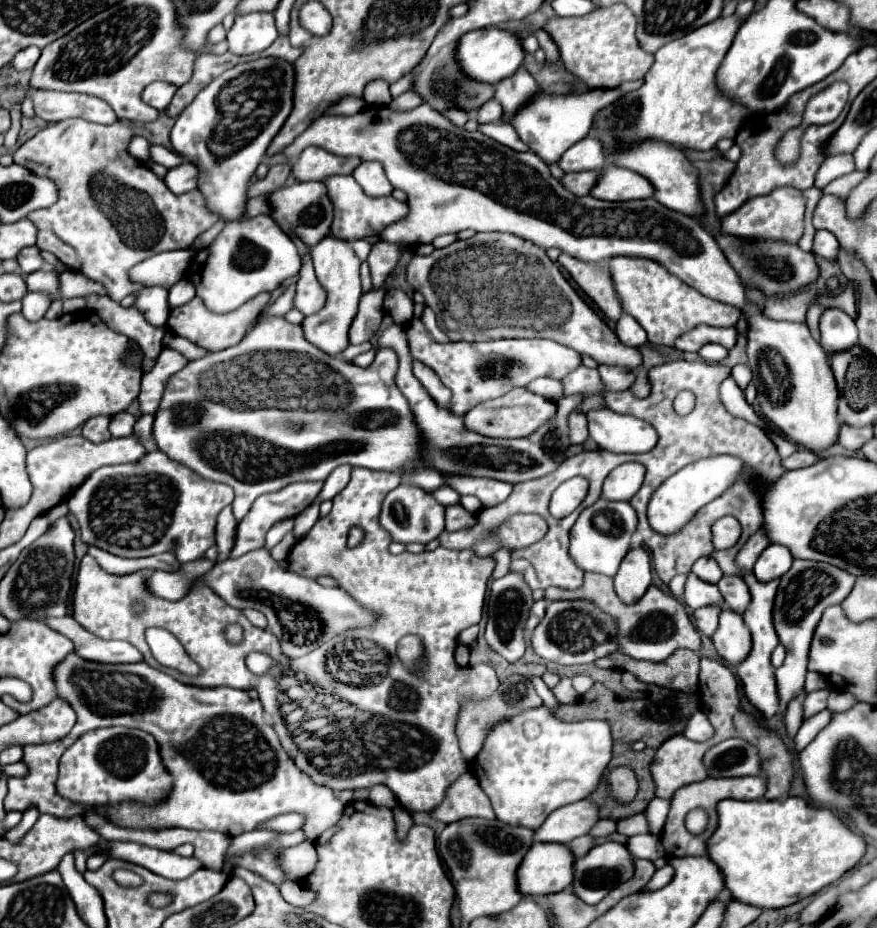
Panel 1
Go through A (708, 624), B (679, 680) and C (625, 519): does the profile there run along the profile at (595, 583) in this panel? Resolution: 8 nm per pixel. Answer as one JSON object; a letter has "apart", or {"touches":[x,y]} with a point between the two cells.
{"A":{"touches":[695,626]},"B":{"touches":[651,660]},"C":{"touches":[599,574]}}

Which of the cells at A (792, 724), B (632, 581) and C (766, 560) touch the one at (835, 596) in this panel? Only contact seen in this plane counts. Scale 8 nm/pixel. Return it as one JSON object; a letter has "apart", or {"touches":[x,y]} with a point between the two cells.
{"A":{"touches":[793,698]},"B":"apart","C":{"touches":[787,570]}}

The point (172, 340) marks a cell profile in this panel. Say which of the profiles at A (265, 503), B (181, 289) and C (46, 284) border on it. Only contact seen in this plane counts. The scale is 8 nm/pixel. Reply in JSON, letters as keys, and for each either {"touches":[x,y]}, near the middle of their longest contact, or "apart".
{"A":"apart","B":"apart","C":"apart"}

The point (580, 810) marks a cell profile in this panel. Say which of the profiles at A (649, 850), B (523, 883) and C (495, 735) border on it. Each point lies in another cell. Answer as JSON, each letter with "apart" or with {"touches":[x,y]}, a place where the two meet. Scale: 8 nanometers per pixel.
{"A":"apart","B":{"touches":[551,842]},"C":{"touches":[558,808]}}

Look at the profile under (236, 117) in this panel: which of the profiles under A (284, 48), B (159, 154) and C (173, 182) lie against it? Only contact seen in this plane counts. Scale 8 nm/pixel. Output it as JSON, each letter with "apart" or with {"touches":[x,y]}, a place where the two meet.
{"A":{"touches":[274,57]},"B":{"touches":[180,155]},"C":{"touches":[197,172]}}

